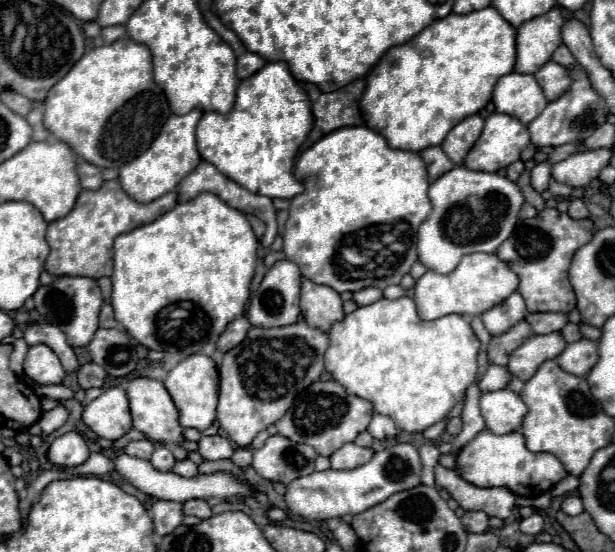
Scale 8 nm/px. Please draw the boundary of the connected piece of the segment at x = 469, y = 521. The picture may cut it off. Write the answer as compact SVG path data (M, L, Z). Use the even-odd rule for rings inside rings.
M466 512L462 516L462 522L468 532L486 532L488 530L488 514L486 512Z

